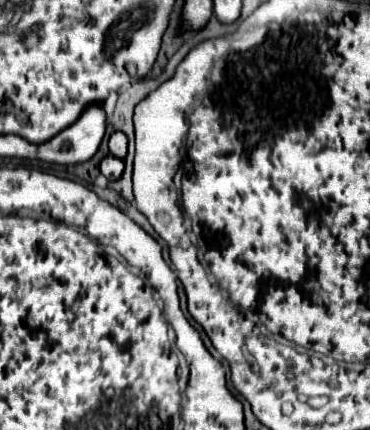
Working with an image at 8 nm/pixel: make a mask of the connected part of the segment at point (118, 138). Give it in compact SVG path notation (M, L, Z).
M112 133L108 147L110 147L110 153L114 157L124 159L126 157L126 145L128 145L128 139L124 137L124 133Z

